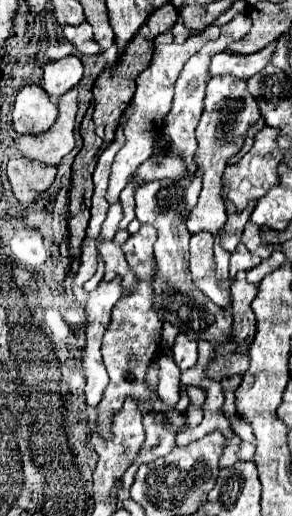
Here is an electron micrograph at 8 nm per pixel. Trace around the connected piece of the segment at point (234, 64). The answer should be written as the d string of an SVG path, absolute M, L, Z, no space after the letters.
M275 43L251 55L231 55L231 53L215 55L209 71L211 75L233 75L237 79L249 79L251 75L257 75L263 67L271 63L273 53L275 53Z

